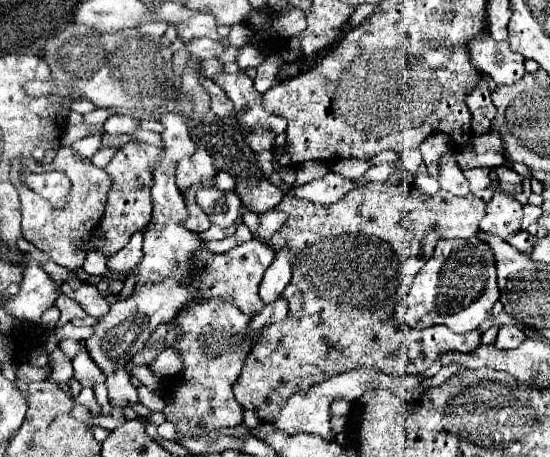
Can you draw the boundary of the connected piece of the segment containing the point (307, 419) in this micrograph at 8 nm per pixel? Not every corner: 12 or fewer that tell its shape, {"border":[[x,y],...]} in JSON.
{"border":[[359,367],[295,393],[273,427],[333,441],[331,403],[353,403],[389,375]]}

